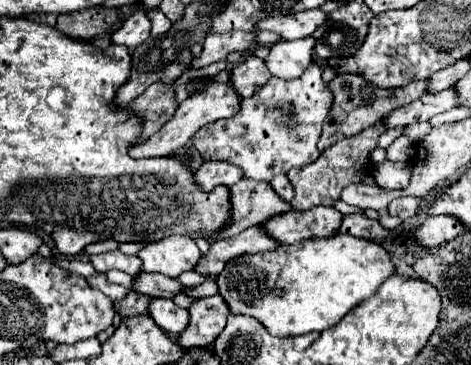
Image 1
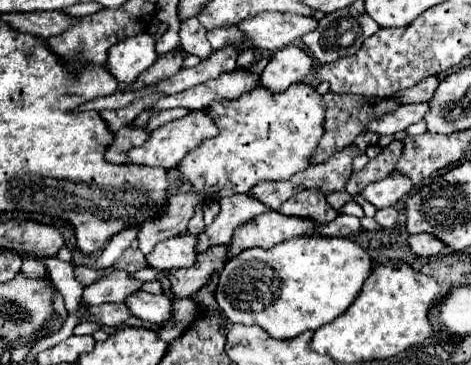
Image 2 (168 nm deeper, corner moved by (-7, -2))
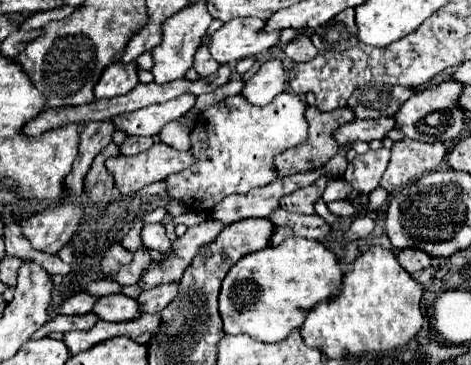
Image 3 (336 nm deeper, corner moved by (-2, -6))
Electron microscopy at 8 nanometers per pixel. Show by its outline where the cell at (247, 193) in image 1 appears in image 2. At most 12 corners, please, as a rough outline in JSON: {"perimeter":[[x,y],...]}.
{"perimeter":[[250,195],[220,199],[196,255],[230,243],[238,225],[268,211]]}

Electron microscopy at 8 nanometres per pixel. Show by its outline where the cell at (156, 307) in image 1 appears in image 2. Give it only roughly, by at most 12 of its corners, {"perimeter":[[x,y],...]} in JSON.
{"perimeter":[[164,293],[128,295],[124,305],[132,317],[162,325],[172,301]]}

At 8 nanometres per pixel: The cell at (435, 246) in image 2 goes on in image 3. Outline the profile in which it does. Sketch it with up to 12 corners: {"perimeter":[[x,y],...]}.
{"perimeter":[[421,249],[397,251],[401,267],[409,273],[429,267],[431,255]]}

